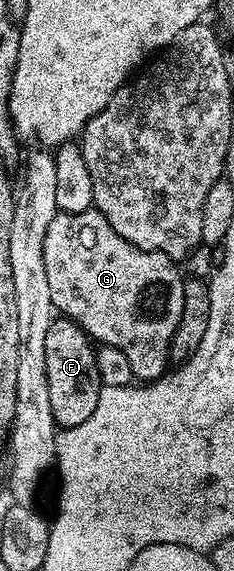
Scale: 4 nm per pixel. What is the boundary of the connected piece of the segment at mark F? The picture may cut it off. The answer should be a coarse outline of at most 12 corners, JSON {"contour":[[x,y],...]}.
{"contour":[[54,318],[44,351],[55,425],[92,418],[104,385],[75,320]]}

